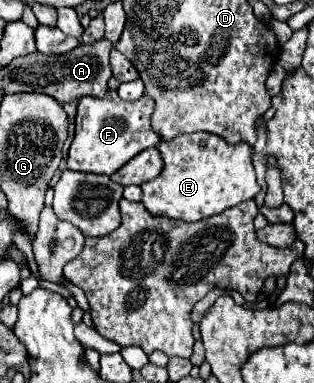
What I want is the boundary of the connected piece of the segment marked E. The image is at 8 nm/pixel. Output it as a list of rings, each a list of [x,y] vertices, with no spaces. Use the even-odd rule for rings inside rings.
[[[193,132],[193,134],[181,134],[173,142],[161,142],[159,146],[143,150],[141,154],[131,158],[121,170],[117,170],[111,178],[115,182],[121,182],[123,186],[143,184],[141,202],[155,216],[199,222],[203,218],[217,216],[235,204],[253,200],[259,194],[261,188],[257,184],[251,156],[253,146],[247,142],[231,144],[217,134]],[[157,148],[161,154],[157,152]]]

